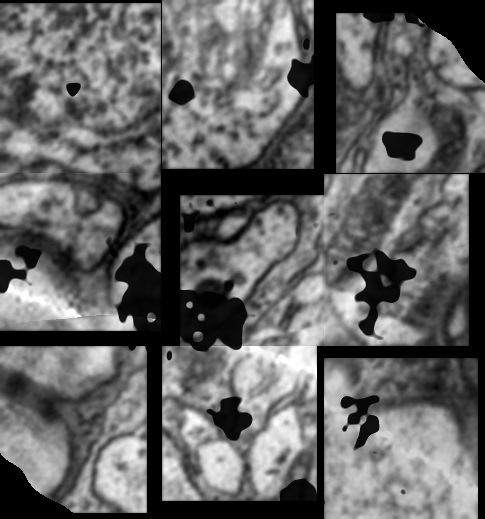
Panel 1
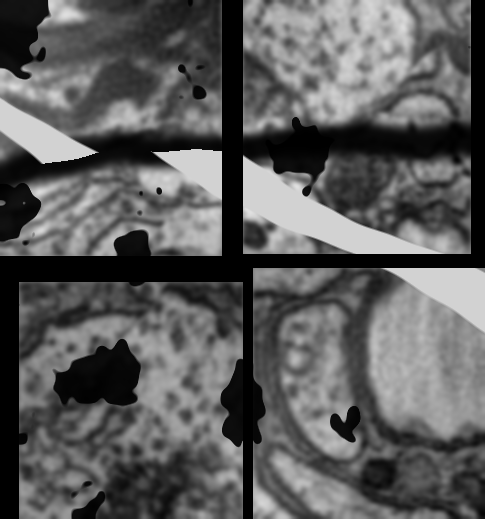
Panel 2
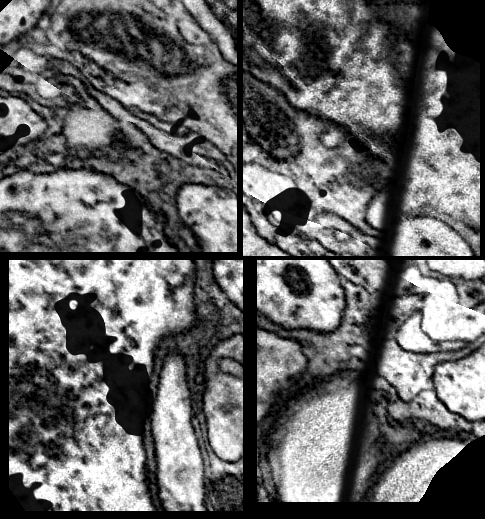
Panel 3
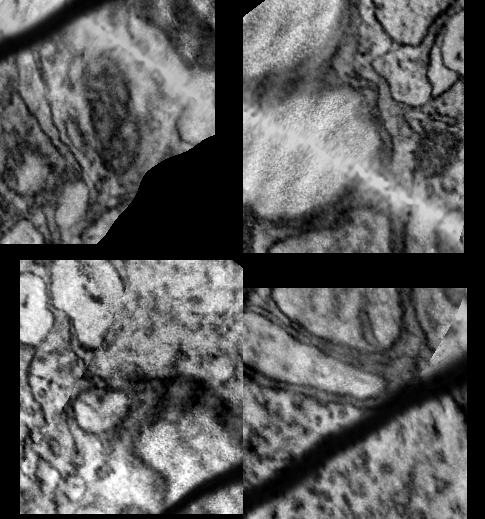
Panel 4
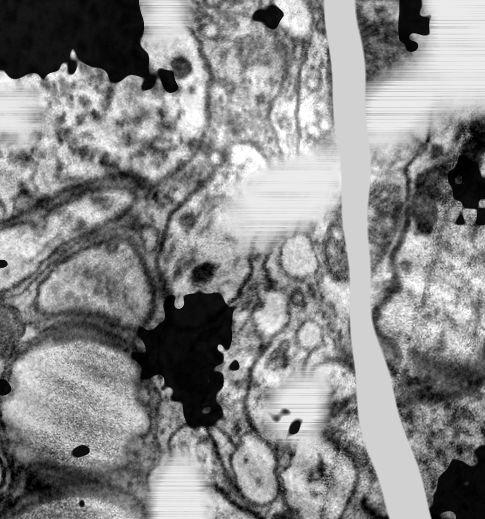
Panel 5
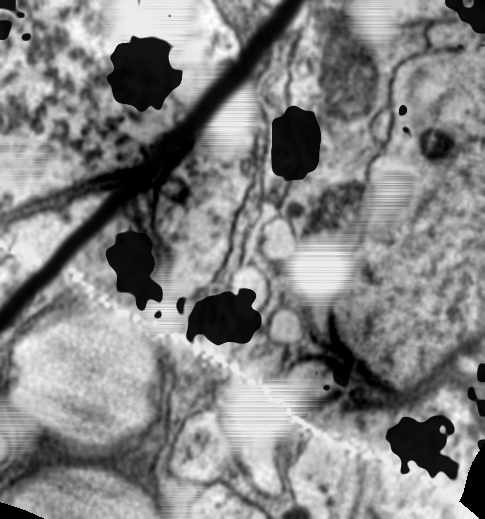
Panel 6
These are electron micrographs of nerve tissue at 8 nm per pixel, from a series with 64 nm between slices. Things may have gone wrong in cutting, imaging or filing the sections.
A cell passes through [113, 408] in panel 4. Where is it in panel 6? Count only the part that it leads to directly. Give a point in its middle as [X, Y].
[312, 379]

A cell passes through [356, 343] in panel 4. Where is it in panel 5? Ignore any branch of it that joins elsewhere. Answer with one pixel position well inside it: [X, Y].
[113, 284]

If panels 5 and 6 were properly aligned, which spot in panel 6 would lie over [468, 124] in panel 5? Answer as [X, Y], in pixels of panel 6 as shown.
[434, 127]

